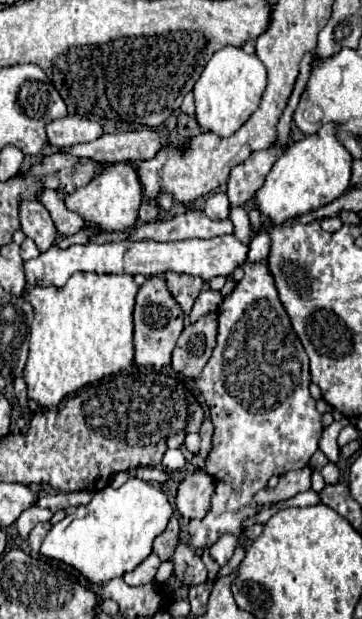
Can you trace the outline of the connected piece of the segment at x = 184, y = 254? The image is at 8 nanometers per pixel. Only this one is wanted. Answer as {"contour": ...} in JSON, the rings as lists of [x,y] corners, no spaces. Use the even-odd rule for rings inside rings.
{"contour":[[[216,236],[210,240],[180,240],[180,242],[110,242],[110,244],[84,244],[84,246],[70,246],[66,250],[58,250],[52,246],[48,252],[40,254],[34,260],[24,263],[26,280],[30,286],[54,284],[62,288],[66,280],[74,272],[96,272],[96,274],[144,274],[154,276],[162,272],[186,272],[192,276],[200,276],[204,282],[210,282],[216,276],[230,276],[238,266],[242,266],[248,258],[248,244],[242,244],[234,236]]]}

